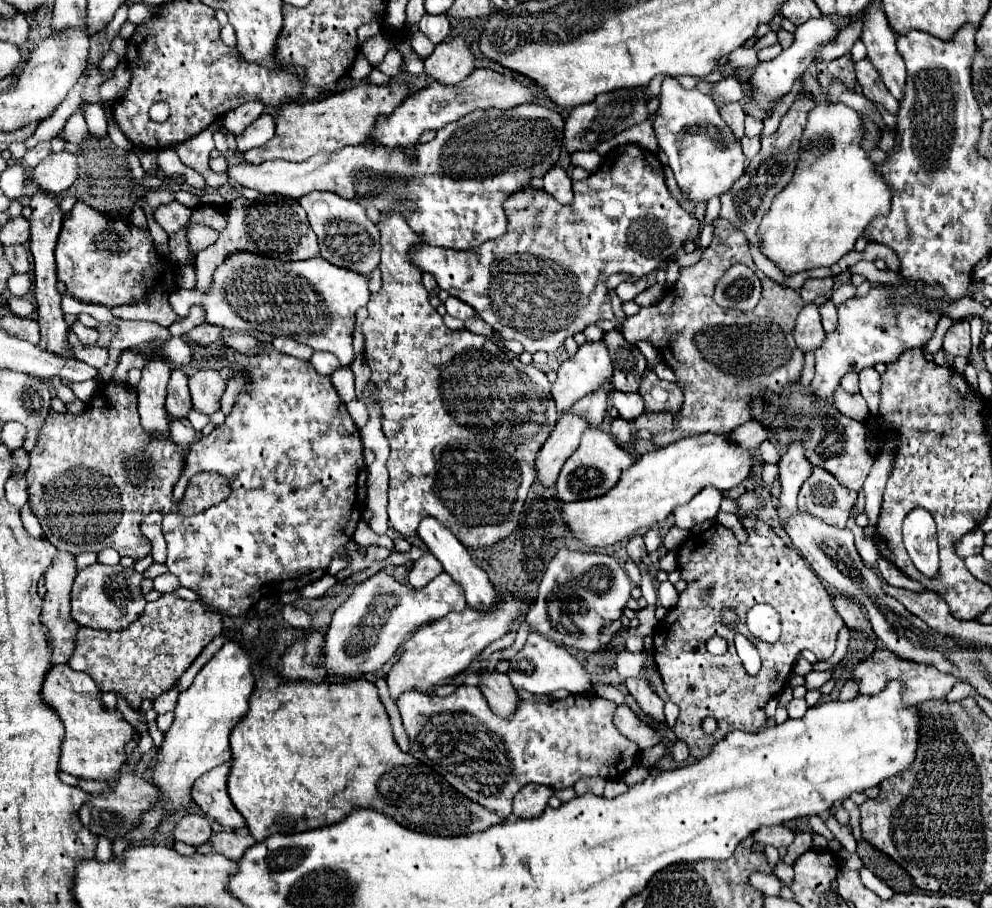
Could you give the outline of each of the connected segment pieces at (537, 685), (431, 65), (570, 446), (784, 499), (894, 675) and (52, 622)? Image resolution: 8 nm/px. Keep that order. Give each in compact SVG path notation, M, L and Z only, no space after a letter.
M530 632L524 648L510 660L508 678L516 690L528 690L534 694L552 694L560 688L568 690L570 694L590 694L592 684L586 670L580 666L580 662L562 646L556 642L546 640L544 636Z
M454 36L434 48L424 60L424 72L438 82L458 84L474 70L474 54L464 36Z
M562 414L558 418L552 434L536 456L538 480L544 486L554 486L566 458L578 448L586 428L592 428L590 422L578 414Z
M796 440L788 446L788 452L780 458L780 508L778 508L778 522L782 530L786 528L786 520L796 514L796 496L802 486L802 482L812 474L814 464L806 458L806 446L804 440Z
M876 648L870 656L860 660L854 666L854 678L860 682L860 694L878 694L878 690L882 690L882 686L888 680L902 680L906 682L906 702L914 702L914 704L920 704L932 698L944 698L956 682L962 682L958 676L940 672L932 664L918 664L912 660L902 660L886 648Z
M58 552L58 558L50 566L50 570L46 570L44 578L46 578L46 590L48 592L44 596L44 610L42 610L40 618L42 618L42 624L46 626L46 632L48 632L48 644L50 644L50 652L52 652L52 662L54 664L68 664L68 658L74 652L76 630L80 628L70 618L70 586L72 586L74 578L76 578L74 556L68 554L68 552Z

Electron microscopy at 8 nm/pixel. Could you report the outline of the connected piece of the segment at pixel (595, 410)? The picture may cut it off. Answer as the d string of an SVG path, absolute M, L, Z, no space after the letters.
M604 382L596 392L592 392L586 398L578 400L568 412L578 410L578 414L586 414L586 418L590 418L592 424L600 424L606 416L608 396L610 396L610 382Z

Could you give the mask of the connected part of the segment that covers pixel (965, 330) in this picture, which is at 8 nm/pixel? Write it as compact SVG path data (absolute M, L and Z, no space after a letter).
M956 320L946 332L946 346L944 350L952 356L970 356L970 322Z

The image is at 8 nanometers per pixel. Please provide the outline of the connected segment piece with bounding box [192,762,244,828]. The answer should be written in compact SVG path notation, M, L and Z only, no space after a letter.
M224 762L218 768L212 768L210 772L202 774L192 788L192 800L206 812L210 818L220 822L228 828L240 828L244 824L242 814L234 808L228 790L226 780L230 774L230 762Z

